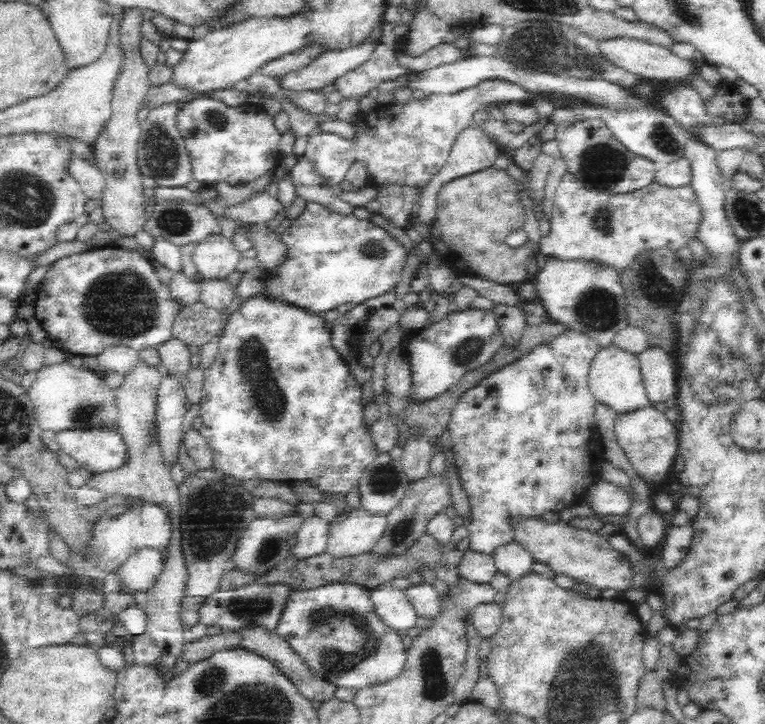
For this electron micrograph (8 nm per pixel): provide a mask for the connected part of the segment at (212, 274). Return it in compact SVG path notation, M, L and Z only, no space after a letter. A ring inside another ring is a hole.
M214 234L196 243L191 256L201 280L218 280L236 271L240 253L232 241Z

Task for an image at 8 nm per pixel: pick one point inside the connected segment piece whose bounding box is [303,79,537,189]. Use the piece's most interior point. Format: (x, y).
(404, 143)

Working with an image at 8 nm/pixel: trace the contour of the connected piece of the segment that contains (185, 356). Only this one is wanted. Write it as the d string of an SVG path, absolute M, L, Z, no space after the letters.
M170 337L168 340L155 344L158 352L160 370L172 378L182 378L190 370L190 353L181 340Z

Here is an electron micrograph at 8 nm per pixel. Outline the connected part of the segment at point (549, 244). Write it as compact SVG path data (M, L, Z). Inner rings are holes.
M566 173L552 198L549 229L541 236L539 248L550 257L596 259L624 270L641 248L666 246L674 251L695 236L698 203L689 184L660 186L652 183L630 194L610 194L588 189Z

